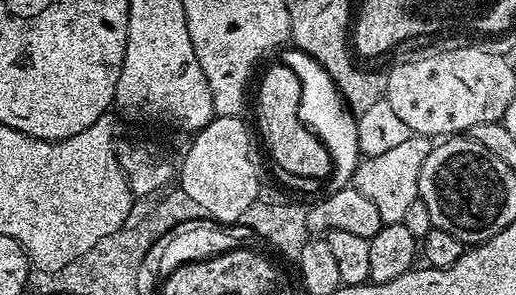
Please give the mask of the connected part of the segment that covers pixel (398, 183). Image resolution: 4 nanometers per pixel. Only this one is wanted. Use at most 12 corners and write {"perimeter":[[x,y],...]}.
{"perimeter":[[430,137],[364,157],[351,187],[382,225],[404,221],[419,199]]}

